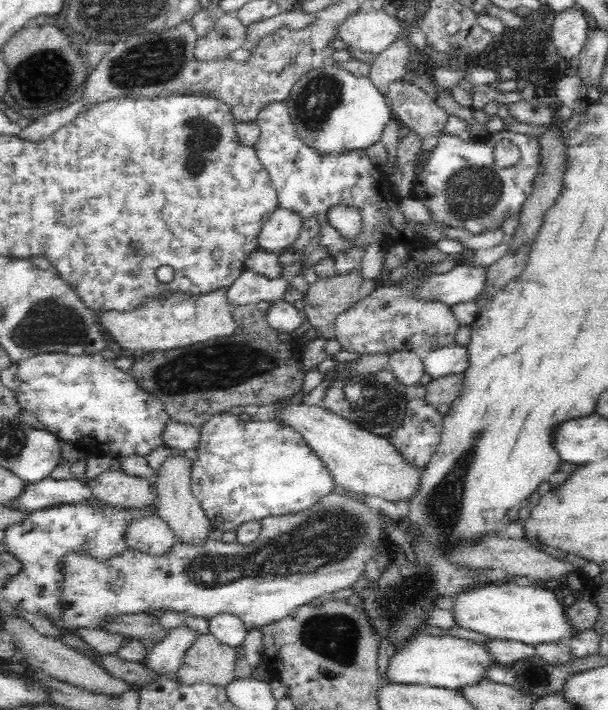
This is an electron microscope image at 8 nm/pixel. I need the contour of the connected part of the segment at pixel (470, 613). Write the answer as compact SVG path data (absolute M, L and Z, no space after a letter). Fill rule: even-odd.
M486 584L485 587L461 591L453 598L450 611L454 626L484 634L490 639L508 639L534 645L556 643L566 638L570 640L576 633L550 589L542 590L530 584Z

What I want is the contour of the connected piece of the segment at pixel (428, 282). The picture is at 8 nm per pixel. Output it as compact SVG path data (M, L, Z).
M467 262L442 274L426 276L426 280L416 290L416 295L424 300L440 301L445 305L462 304L477 299L484 294L488 283L488 268L470 265Z

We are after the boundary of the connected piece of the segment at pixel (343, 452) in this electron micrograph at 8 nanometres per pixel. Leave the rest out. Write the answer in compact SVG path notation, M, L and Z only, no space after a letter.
M286 406L280 414L278 420L281 424L293 428L299 435L303 436L308 447L322 459L326 469L333 476L334 484L339 484L347 490L349 494L355 496L362 494L369 500L384 499L389 501L408 501L415 495L416 489L419 488L422 470L411 466L395 451L394 445L390 440L383 436L362 430L358 425L353 424L349 418L337 416L336 413L329 412L328 409L320 406Z

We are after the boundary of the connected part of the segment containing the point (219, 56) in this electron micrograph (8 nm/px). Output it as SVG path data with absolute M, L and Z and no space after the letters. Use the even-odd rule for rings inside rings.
M222 13L207 36L196 43L194 56L199 61L230 59L230 54L244 48L246 34L238 17Z

